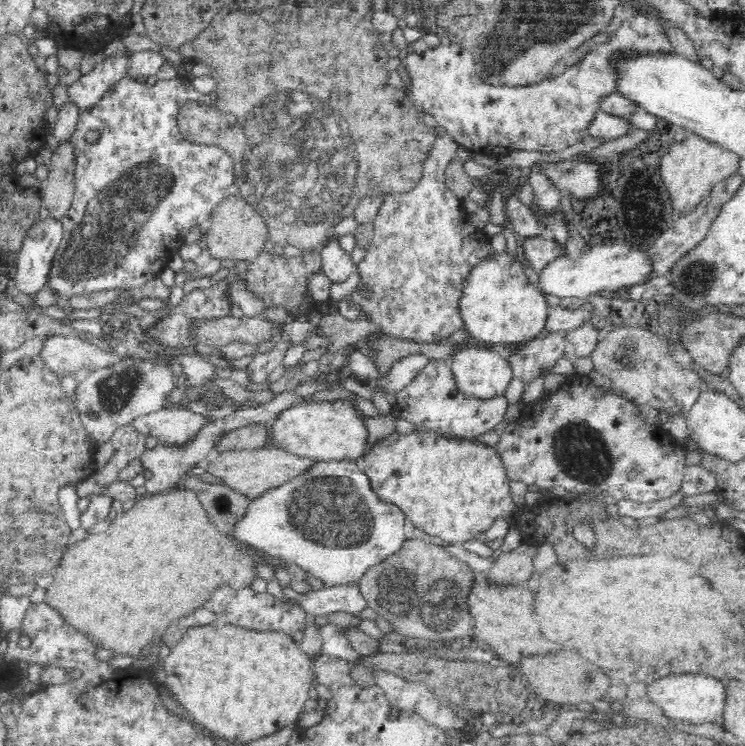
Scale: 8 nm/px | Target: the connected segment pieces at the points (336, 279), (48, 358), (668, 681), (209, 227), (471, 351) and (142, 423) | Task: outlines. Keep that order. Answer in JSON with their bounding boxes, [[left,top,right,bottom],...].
[[319,236,356,283],[39,330,119,374],[648,674,726,722],[206,194,270,261],[449,345,513,399],[132,408,208,448]]

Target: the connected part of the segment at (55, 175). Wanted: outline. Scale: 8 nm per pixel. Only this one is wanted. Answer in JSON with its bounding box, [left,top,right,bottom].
[42,138,76,220]

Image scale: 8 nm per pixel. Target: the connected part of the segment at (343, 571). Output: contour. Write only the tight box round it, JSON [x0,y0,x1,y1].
[231,460,406,585]

